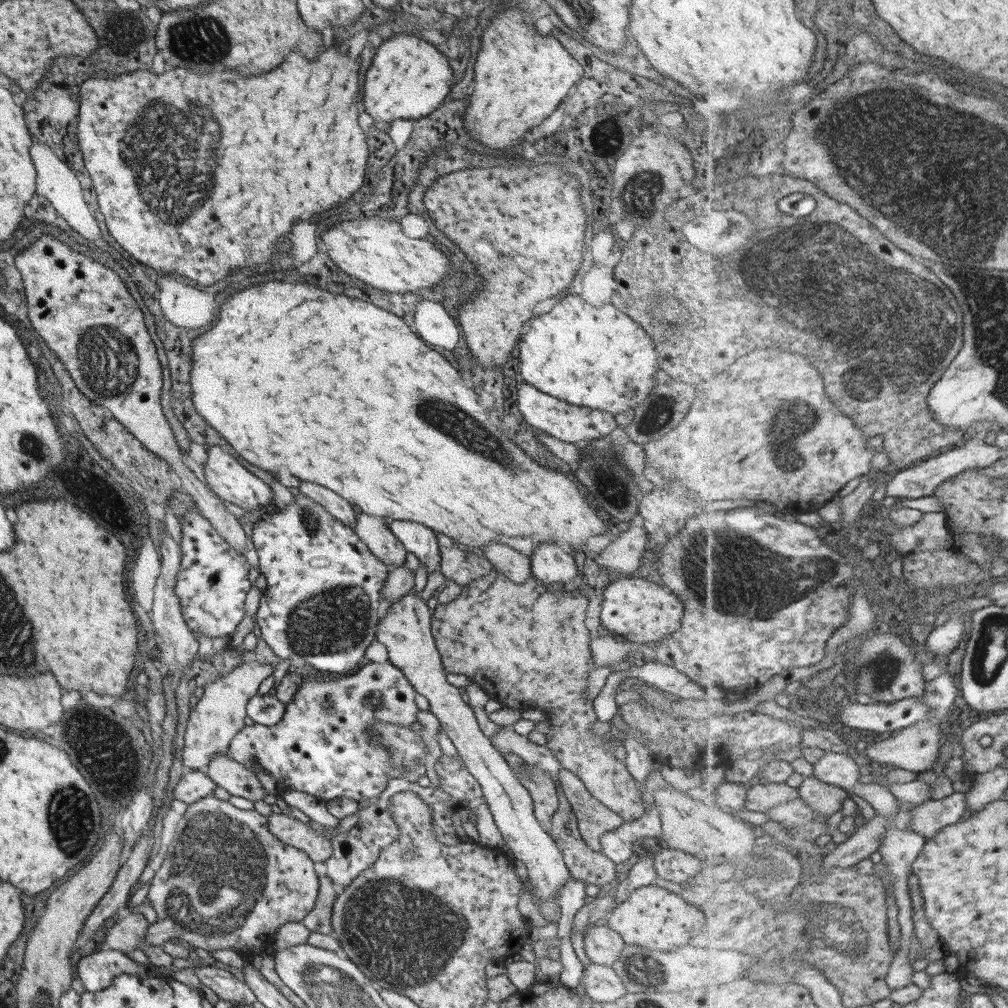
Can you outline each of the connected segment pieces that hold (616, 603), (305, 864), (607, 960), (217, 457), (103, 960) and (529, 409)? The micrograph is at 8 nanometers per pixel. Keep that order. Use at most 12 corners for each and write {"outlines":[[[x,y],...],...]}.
{"outlines":[[[603,583],[600,624],[652,645],[680,627],[682,602],[661,583]],[[213,795],[146,898],[147,946],[255,950],[313,908],[308,854]],[[606,926],[588,927],[582,938],[593,963],[611,967],[623,941]],[[219,448],[202,472],[223,501],[244,510],[273,504],[271,489]],[[123,951],[81,957],[77,978],[87,992],[107,988],[120,974],[153,977]],[[523,382],[527,424],[577,446],[609,436],[614,415],[543,394]]]}

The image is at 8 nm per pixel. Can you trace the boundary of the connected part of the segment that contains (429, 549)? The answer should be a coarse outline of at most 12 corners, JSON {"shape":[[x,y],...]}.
{"shape":[[410,520],[387,525],[427,573],[438,570],[436,534]]}

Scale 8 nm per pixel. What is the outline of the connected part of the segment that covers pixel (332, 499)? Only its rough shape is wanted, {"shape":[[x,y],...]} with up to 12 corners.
{"shape":[[299,480],[296,492],[352,527],[357,510],[341,496],[317,484]]}

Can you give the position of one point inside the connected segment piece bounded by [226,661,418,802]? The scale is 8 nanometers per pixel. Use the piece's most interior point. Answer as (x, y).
(322, 747)

